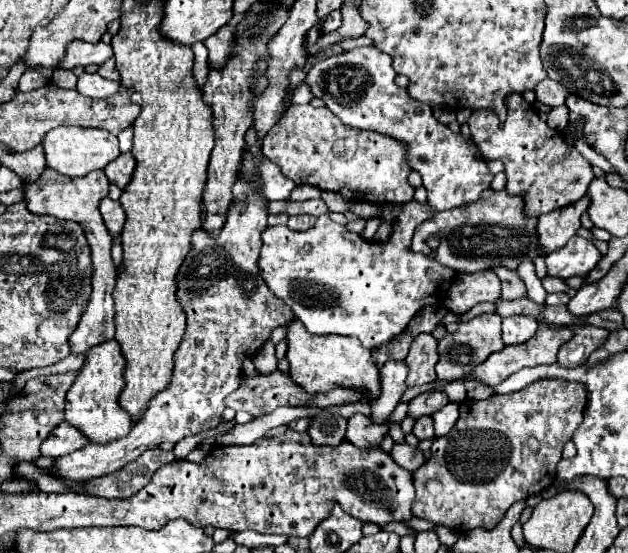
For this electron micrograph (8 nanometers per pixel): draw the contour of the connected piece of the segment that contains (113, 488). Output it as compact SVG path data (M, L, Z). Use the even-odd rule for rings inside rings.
M160 448L148 450L138 460L124 466L122 470L90 480L88 490L84 492L92 496L102 496L102 498L128 498L150 482L150 476L156 468L172 460L174 460L172 452L162 452Z

